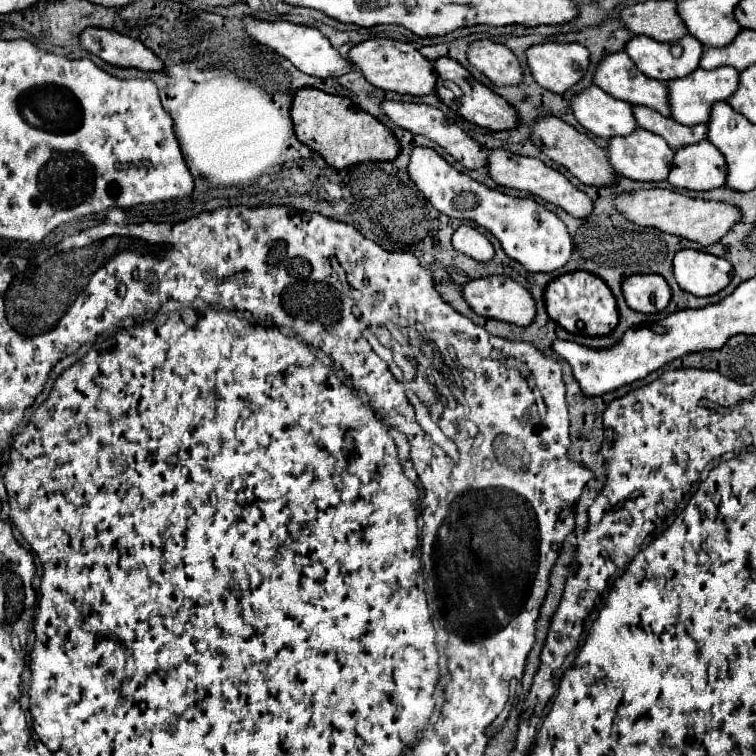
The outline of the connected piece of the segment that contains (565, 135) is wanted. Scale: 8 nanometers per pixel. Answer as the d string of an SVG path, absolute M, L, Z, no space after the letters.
M545 117L545 119L537 119L533 135L537 135L541 139L541 151L547 153L555 163L567 167L583 185L595 185L595 187L609 187L617 183L617 171L613 169L607 149L599 147L593 143L593 139L589 139L585 133L579 133L575 127L567 125L565 121L561 121L559 117Z

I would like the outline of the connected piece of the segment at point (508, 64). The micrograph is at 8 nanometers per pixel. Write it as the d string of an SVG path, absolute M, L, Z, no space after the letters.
M481 39L469 47L469 61L495 85L519 85L523 69L519 59L501 43Z

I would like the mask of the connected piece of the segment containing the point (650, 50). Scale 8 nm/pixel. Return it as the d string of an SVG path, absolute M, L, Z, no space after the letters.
M635 35L627 43L625 51L647 77L657 81L671 81L693 73L699 67L699 59L705 49L703 43L693 35L687 35L677 43L683 47L681 57L671 55L671 43L659 43L645 35Z

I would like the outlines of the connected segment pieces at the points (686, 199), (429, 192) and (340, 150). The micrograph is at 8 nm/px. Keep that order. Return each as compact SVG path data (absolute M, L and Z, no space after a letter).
M649 189L649 191L635 191L629 195L621 195L615 199L617 209L633 223L655 227L665 233L673 233L691 241L697 241L699 245L715 245L735 223L741 221L741 209L723 201L705 201L705 199L693 199L689 195L669 191L669 189Z
M425 147L413 149L409 175L435 209L455 219L475 221L477 225L491 231L501 241L505 253L517 259L527 271L551 273L561 269L571 259L573 241L565 223L553 211L535 203L531 197L511 197L503 191L489 189L487 185L453 169L441 155Z
M303 89L293 101L291 115L299 141L319 151L335 169L345 169L361 161L391 161L401 153L401 145L393 131L353 105L349 97L329 95L319 89Z

